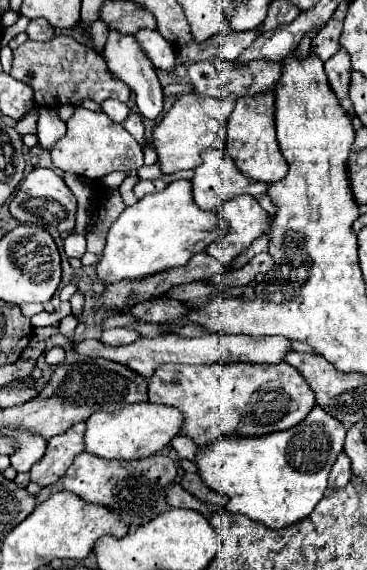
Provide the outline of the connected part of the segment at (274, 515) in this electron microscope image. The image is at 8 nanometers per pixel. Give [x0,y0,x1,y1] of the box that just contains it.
[197,407,345,529]

